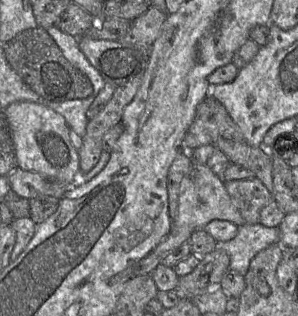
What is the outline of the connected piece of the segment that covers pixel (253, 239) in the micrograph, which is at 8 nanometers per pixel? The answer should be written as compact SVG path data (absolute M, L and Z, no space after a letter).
M260 223L238 226L236 237L218 242L218 247L230 257L230 269L245 276L253 257L272 244L280 242L279 227L266 227Z

